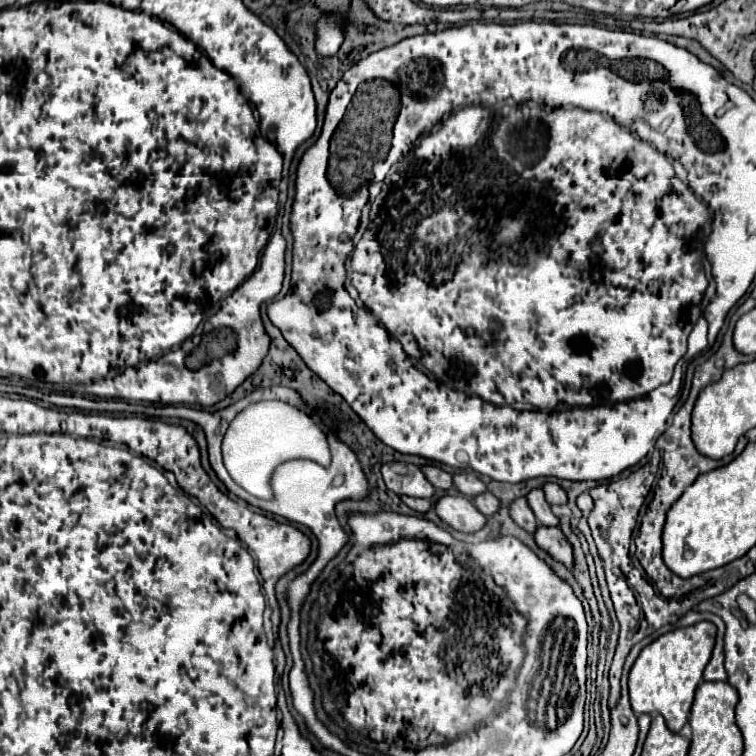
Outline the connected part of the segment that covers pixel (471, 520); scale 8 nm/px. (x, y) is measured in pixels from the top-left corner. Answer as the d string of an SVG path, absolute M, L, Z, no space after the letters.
M443 495L435 501L433 509L447 525L463 533L477 531L485 525L485 515L481 515L463 495Z

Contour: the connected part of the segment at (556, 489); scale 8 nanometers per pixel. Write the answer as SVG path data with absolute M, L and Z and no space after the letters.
M545 483L541 489L543 489L545 499L547 499L549 503L557 503L557 505L567 503L567 493L565 493L557 483Z

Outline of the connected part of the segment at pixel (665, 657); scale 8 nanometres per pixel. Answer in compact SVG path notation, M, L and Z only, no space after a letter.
M701 621L689 627L673 629L659 639L655 639L651 645L647 645L637 661L633 663L629 671L629 695L631 695L631 707L637 715L641 713L659 713L663 715L667 727L673 733L679 733L679 729L687 723L693 695L697 685L701 683L701 675L705 665L711 659L711 651L715 645L715 625L709 621Z

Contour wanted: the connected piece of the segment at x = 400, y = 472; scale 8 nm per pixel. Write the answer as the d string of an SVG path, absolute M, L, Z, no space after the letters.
M403 461L383 463L381 475L387 489L391 489L397 495L411 495L411 497L423 497L423 499L429 499L435 495L433 485L425 479L425 475L417 465L403 463Z

